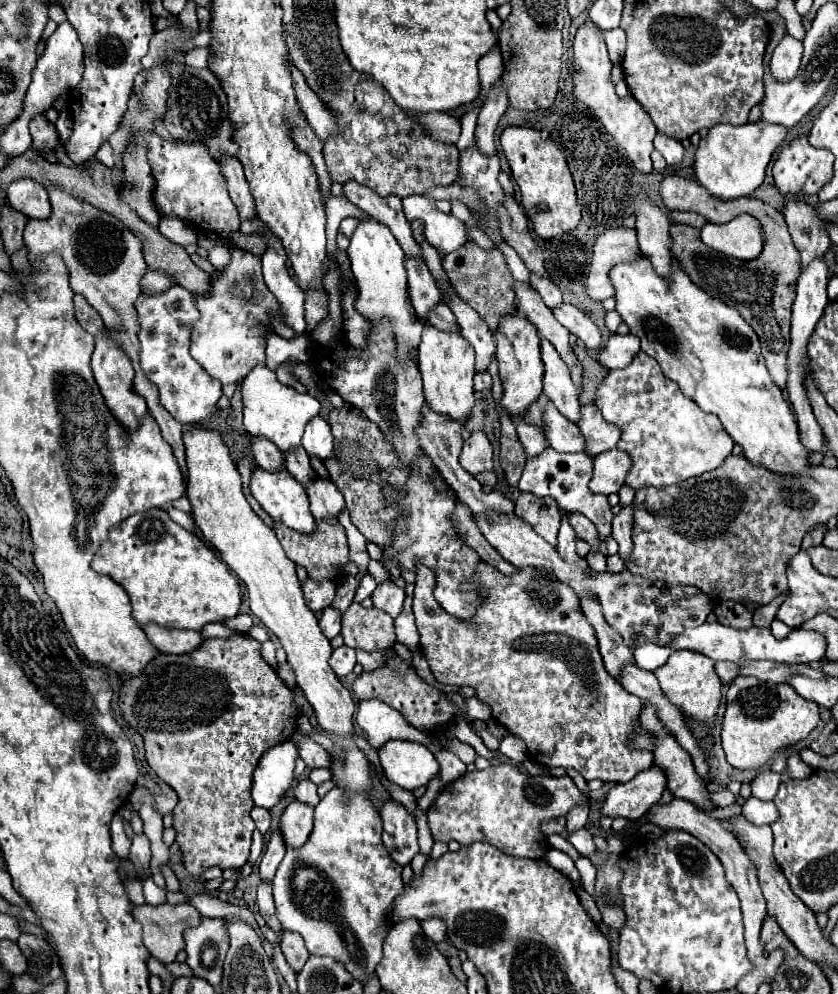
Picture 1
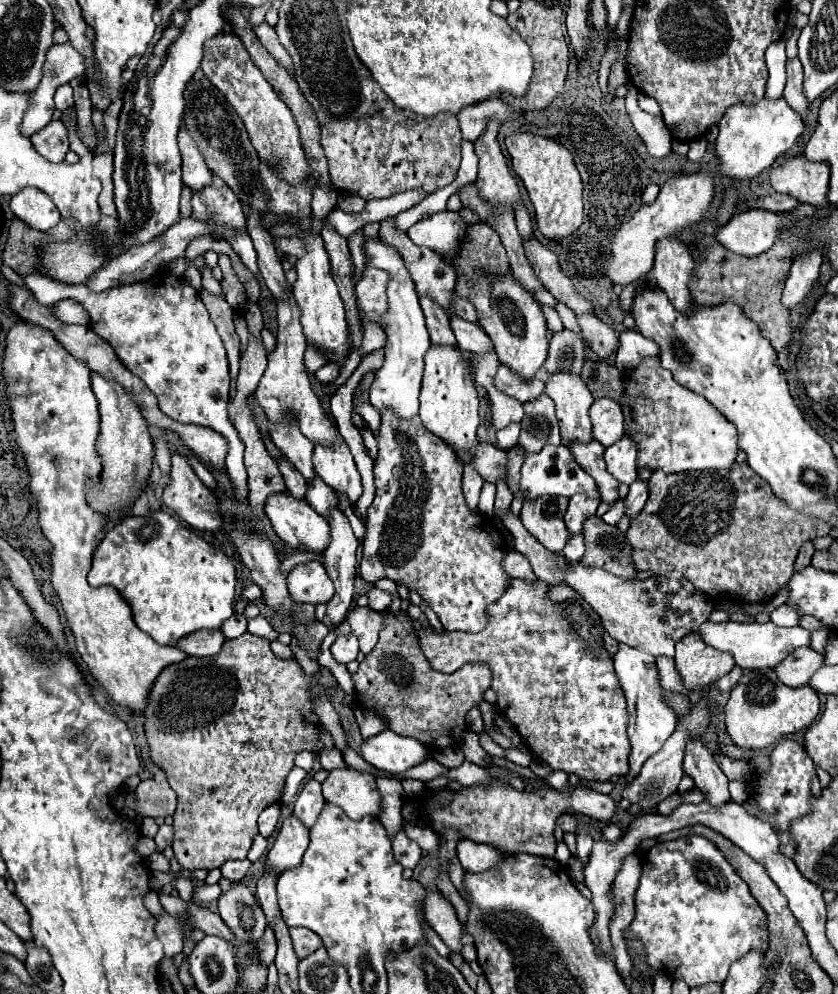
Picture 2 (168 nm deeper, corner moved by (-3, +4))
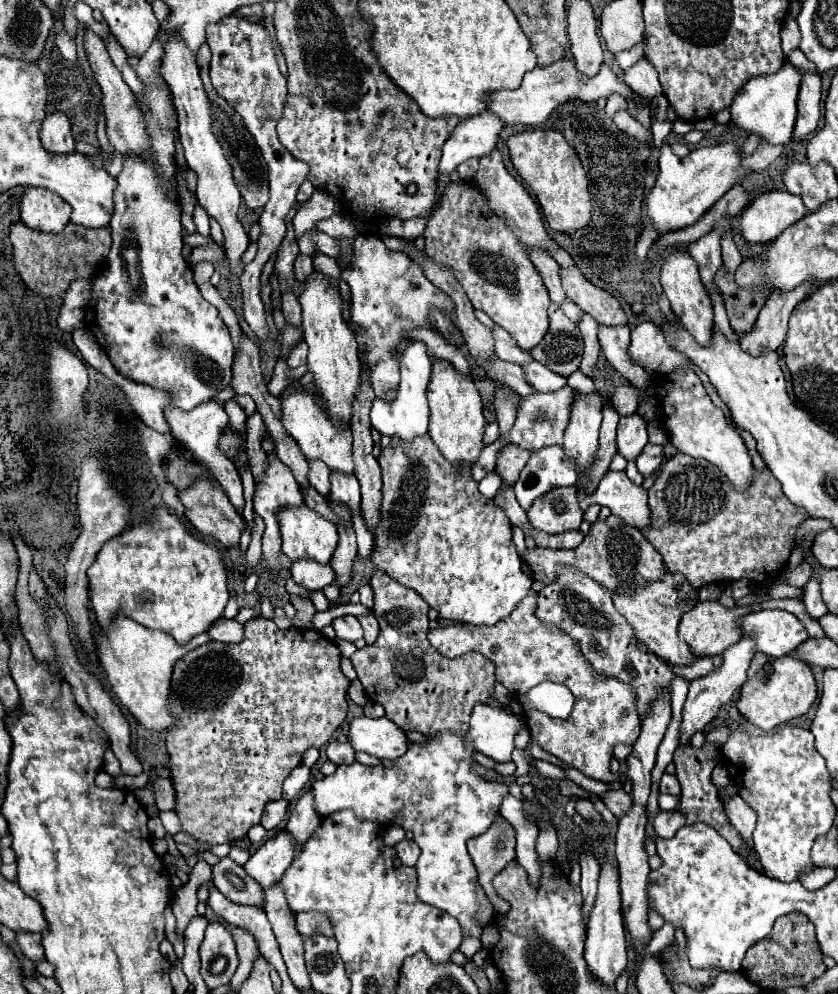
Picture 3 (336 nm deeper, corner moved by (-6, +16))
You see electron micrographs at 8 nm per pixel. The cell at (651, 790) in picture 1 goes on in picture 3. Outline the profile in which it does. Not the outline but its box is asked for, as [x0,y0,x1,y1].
[680,636,754,744]

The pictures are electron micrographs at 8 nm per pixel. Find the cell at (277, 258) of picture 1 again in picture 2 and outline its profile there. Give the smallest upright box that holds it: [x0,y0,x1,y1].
[253,292,337,444]

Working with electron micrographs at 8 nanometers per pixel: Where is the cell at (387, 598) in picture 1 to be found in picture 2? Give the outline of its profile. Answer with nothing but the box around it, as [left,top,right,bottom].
[367,588,393,612]

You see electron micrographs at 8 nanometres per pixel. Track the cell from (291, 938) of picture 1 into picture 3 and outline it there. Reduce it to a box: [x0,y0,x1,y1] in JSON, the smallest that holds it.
[296,912,332,936]

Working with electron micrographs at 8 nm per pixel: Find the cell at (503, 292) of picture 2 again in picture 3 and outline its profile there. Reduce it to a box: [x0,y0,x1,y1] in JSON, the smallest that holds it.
[424,180,550,350]

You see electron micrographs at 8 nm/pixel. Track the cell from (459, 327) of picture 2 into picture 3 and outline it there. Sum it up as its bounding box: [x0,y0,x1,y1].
[492,326,534,366]

